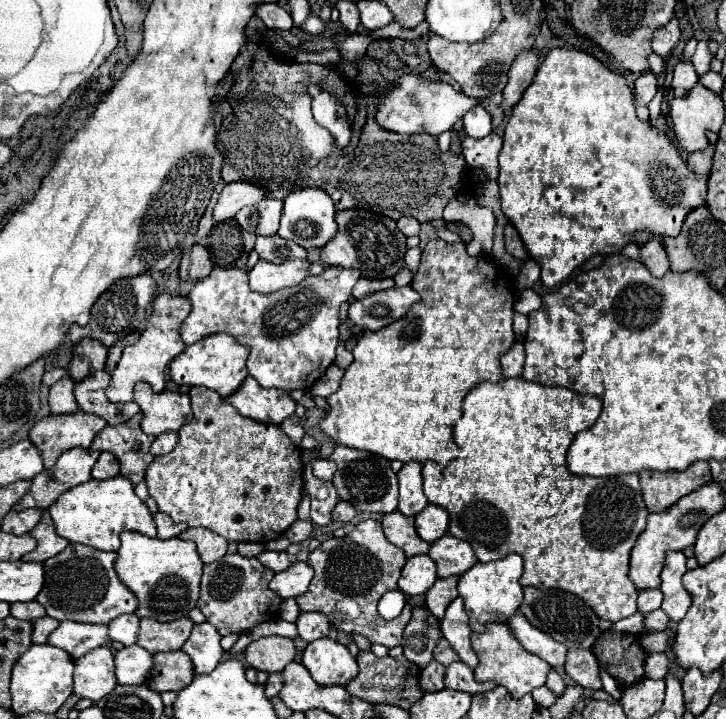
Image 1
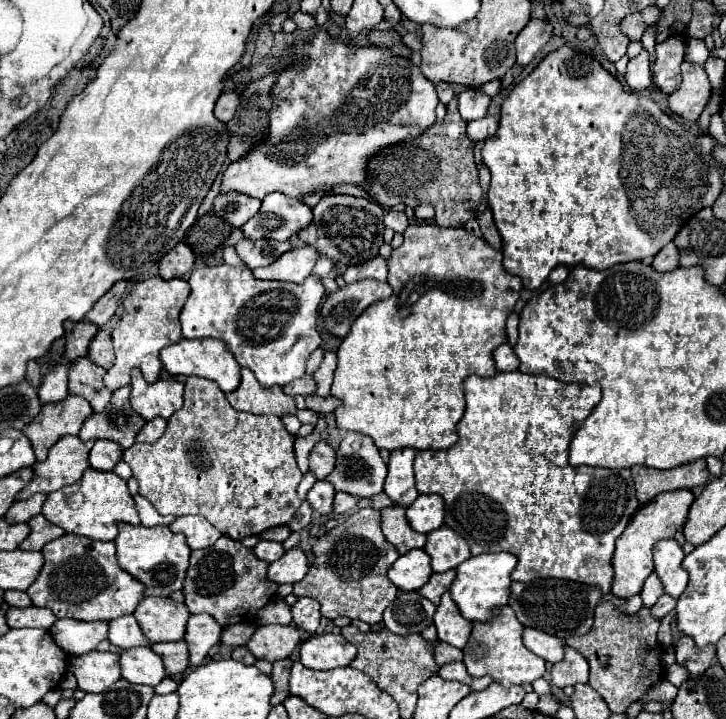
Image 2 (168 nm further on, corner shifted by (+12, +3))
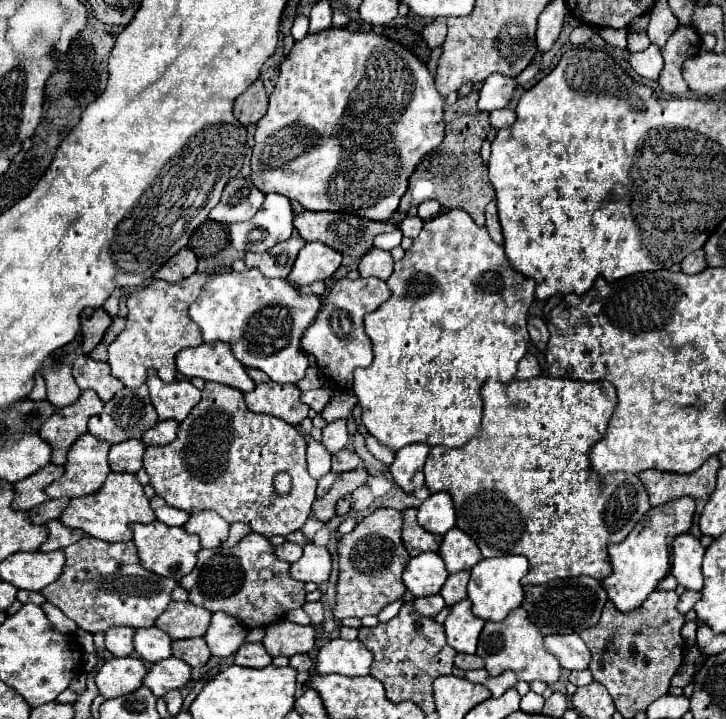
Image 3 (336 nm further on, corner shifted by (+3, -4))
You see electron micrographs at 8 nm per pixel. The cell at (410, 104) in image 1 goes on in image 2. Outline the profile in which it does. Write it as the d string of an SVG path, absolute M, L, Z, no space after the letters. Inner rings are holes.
M320 29L286 49L284 55L288 61L278 69L276 83L270 87L272 109L268 111L268 135L242 159L228 165L220 193L238 191L262 199L274 191L288 193L288 197L304 197L318 191L328 193L342 185L366 187L368 161L376 153L384 147L420 137L436 121L438 95L434 85L410 59L396 57L386 47L364 47L356 41L334 39L328 31Z

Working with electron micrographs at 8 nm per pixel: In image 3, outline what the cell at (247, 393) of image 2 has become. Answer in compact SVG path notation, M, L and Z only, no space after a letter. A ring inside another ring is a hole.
M247 368L247 374L255 382L255 390L245 394L245 404L251 412L277 416L291 426L297 426L307 418L309 406L299 400L299 388L293 384L277 384L259 370Z

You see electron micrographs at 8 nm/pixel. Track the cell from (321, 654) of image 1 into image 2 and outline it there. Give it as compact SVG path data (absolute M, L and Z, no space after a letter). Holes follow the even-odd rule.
M314 635L300 645L300 661L308 669L348 667L356 657L356 647L342 635Z

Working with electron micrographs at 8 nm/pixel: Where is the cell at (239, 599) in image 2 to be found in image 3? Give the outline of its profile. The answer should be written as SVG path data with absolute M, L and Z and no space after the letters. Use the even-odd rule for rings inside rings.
M247 534L233 548L199 550L197 566L189 572L181 586L189 592L189 600L209 612L225 612L241 620L247 628L269 626L281 620L289 610L305 604L303 582L289 576L289 564L273 554L273 546L259 534Z

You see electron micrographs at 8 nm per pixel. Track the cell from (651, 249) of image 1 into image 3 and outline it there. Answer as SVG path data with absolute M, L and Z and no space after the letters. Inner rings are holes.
M695 250L681 260L681 272L683 274L697 274L697 272L705 270L705 266L707 266L705 264L705 254L701 250Z

